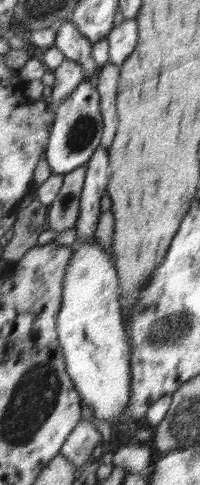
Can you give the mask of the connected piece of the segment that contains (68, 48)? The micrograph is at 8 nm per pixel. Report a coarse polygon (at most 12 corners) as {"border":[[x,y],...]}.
{"border":[[71,18],[56,30],[54,46],[67,60],[84,65],[84,80],[93,80],[97,65],[92,41]]}

